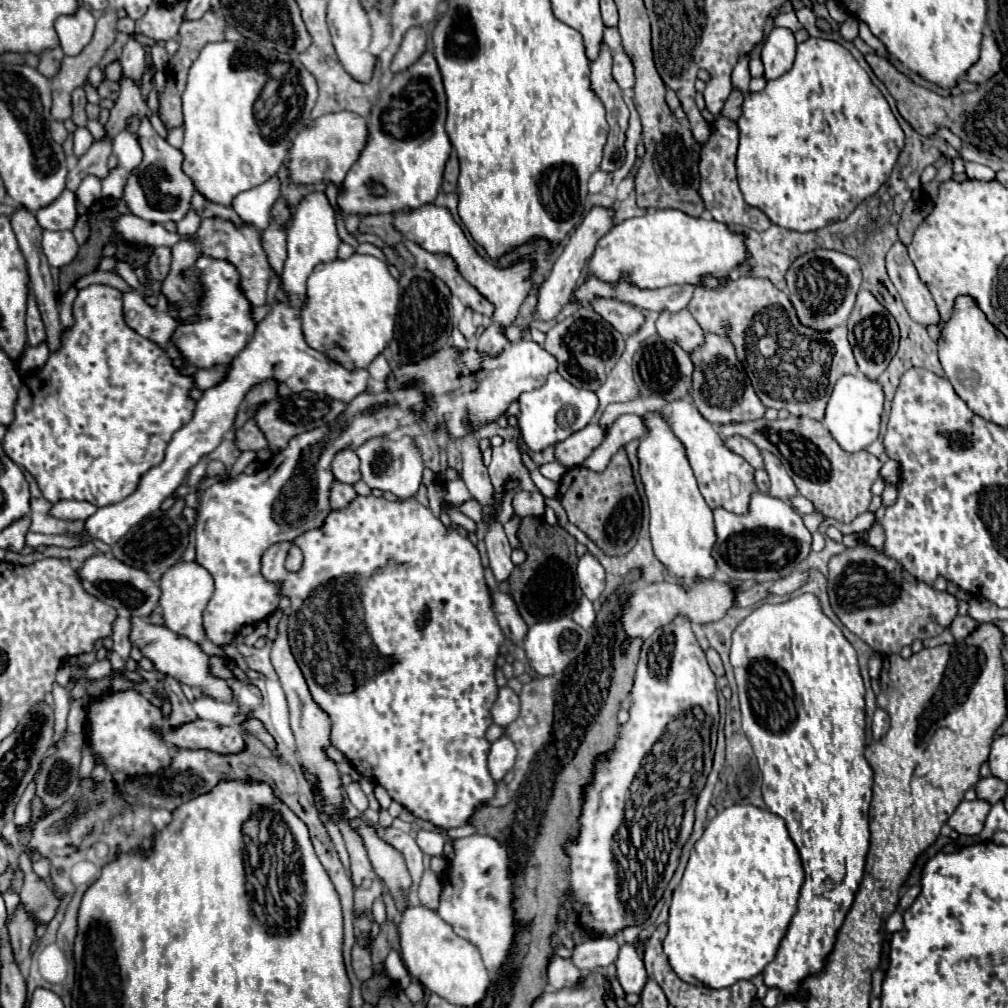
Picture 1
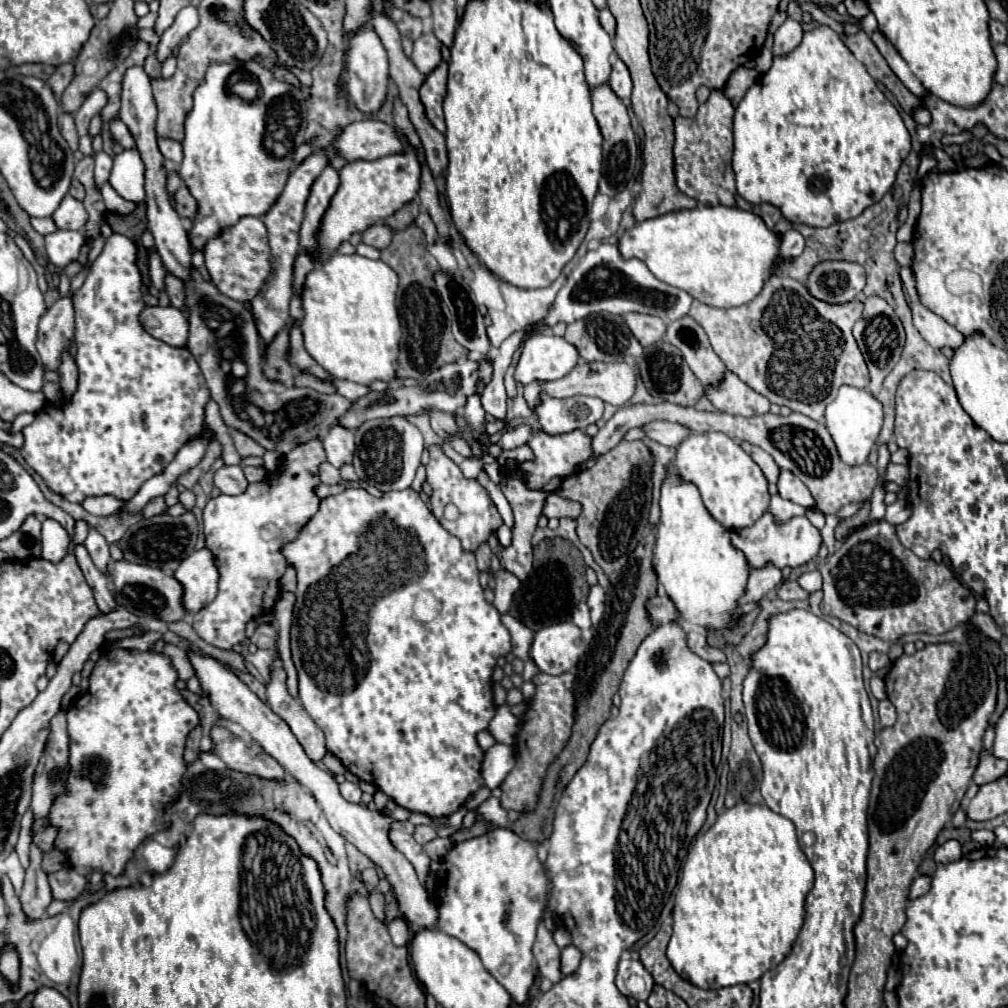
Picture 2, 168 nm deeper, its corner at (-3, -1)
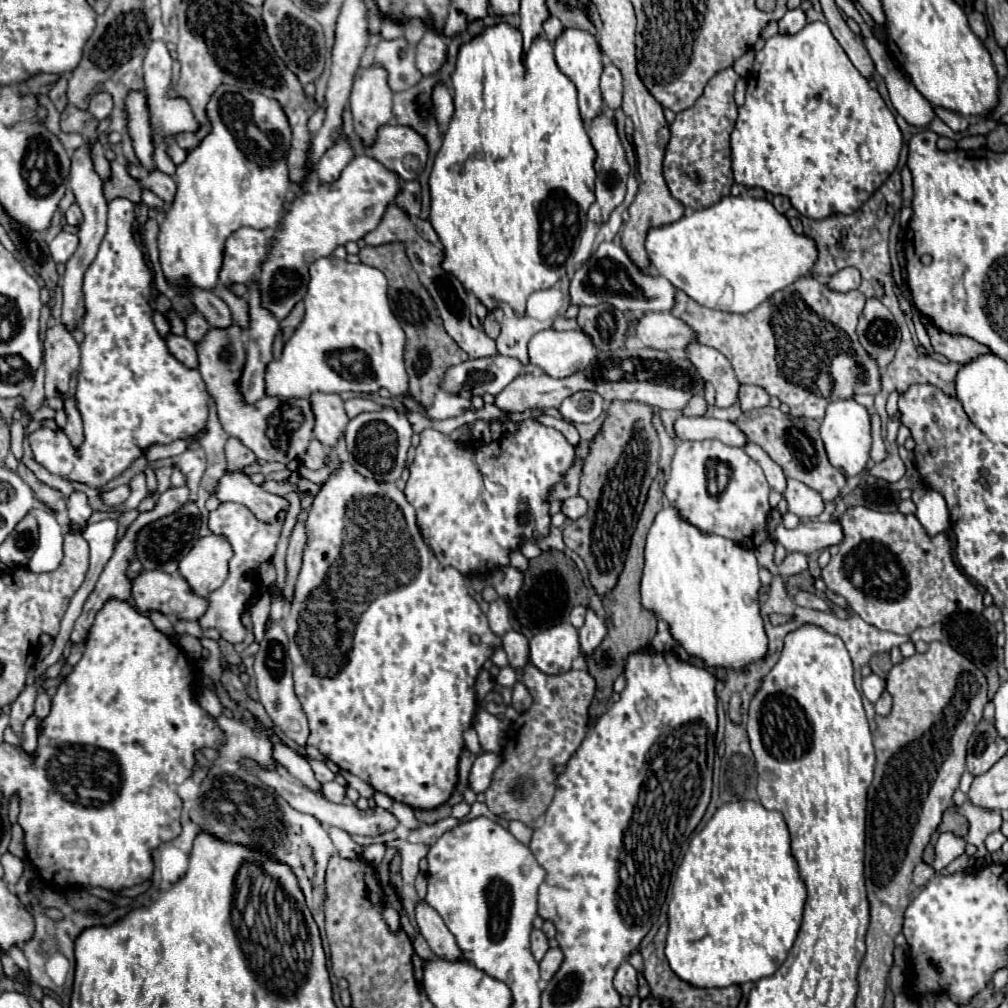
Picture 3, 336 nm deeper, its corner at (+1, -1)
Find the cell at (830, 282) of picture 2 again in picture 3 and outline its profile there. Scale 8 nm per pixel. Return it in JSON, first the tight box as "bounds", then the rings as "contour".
{"bounds":[827,267,861,293],"contour":[[[845,267],[839,273],[831,275],[827,279],[827,285],[831,285],[831,289],[841,291],[841,293],[853,291],[853,289],[857,289],[861,285],[861,273],[855,267]]]}

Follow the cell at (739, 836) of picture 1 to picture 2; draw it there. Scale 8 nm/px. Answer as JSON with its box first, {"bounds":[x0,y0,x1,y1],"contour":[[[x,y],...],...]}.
{"bounds":[667,803,813,989],"contour":[[[737,803],[735,807],[727,809],[723,815],[717,817],[715,825],[697,837],[693,849],[687,855],[687,861],[683,865],[683,873],[680,874],[678,883],[674,889],[675,907],[673,907],[673,935],[667,947],[667,959],[671,961],[673,969],[677,971],[679,977],[683,977],[685,981],[693,983],[695,987],[701,989],[721,989],[721,987],[731,987],[731,985],[739,985],[739,983],[751,983],[755,979],[759,979],[765,971],[773,969],[775,965],[779,965],[779,961],[785,959],[785,955],[791,951],[793,941],[797,939],[797,933],[803,925],[803,915],[805,915],[805,897],[811,891],[813,885],[813,869],[805,857],[805,853],[799,847],[797,835],[795,835],[795,825],[779,815],[773,813],[767,805],[751,805],[751,803]]]}

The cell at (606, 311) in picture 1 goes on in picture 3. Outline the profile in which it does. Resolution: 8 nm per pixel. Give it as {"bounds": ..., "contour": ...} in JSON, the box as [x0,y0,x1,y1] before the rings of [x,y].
{"bounds":[635,313,695,351],"contour":[[[645,313],[635,323],[637,339],[653,349],[683,351],[695,341],[695,331],[671,313]]]}

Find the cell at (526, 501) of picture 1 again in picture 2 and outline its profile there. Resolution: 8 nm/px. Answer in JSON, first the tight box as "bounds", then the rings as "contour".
{"bounds":[543,493,579,519],"contour":[[[551,493],[543,505],[545,517],[571,517],[575,519],[579,515],[579,503],[575,501],[563,501],[557,493]]]}

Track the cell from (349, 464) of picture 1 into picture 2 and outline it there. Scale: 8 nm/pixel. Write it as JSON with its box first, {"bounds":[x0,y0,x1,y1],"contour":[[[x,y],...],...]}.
{"bounds":[323,425,355,467],"contour":[[[339,425],[331,427],[327,437],[323,437],[323,447],[327,453],[327,461],[333,467],[343,467],[345,463],[353,461],[355,453],[355,441],[353,441],[353,431],[343,429]]]}

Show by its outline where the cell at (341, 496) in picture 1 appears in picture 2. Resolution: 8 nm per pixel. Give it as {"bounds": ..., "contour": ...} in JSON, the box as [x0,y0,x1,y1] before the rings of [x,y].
{"bounds":[319,461,343,485],"contour":[[[327,461],[319,467],[319,477],[321,477],[321,483],[325,483],[325,485],[339,485],[343,481],[339,471]]]}

